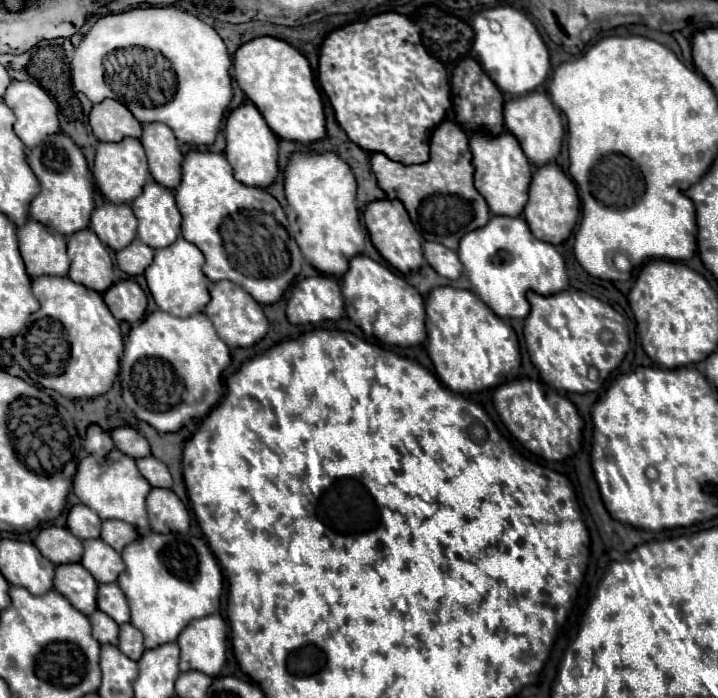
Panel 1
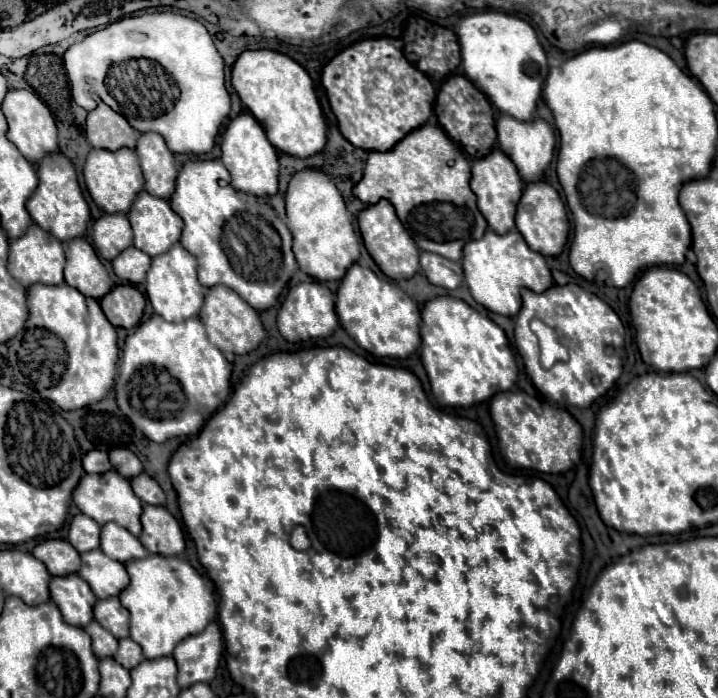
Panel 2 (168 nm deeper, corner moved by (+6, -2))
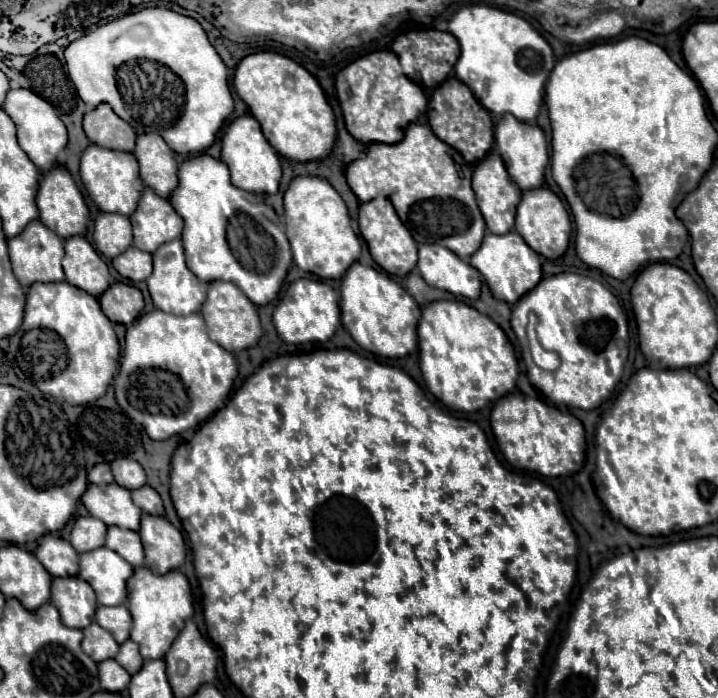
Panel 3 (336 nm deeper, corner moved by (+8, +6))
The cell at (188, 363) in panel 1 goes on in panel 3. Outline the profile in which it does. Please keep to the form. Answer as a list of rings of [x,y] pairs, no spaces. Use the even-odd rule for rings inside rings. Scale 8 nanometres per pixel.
[[[155,309],[127,327],[121,367],[113,381],[115,397],[151,439],[161,441],[199,427],[225,405],[237,375],[235,365],[235,357],[209,339],[201,313],[177,317]]]

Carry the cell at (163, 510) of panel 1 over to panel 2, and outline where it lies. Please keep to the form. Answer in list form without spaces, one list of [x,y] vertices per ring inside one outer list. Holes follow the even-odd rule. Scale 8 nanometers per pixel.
[[[143,505],[141,525],[143,533],[139,535],[139,541],[151,555],[181,555],[185,551],[183,531],[165,507]]]

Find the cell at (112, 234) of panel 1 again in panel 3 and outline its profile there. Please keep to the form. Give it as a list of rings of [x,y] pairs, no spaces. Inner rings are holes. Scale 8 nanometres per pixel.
[[[99,213],[99,217],[95,219],[93,241],[107,259],[117,257],[133,241],[129,217],[119,213]]]

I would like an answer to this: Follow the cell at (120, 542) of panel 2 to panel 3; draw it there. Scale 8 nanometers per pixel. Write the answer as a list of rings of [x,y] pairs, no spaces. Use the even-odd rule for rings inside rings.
[[[111,525],[107,529],[105,545],[109,549],[113,549],[115,553],[119,553],[133,567],[139,567],[145,563],[143,547],[141,547],[141,539],[139,539],[137,531],[129,531],[129,529],[121,529],[121,527]]]

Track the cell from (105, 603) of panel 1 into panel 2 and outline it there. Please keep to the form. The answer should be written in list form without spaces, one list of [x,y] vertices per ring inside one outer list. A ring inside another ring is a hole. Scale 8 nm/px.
[[[117,597],[97,601],[95,621],[105,625],[105,629],[109,629],[117,639],[125,639],[129,635],[129,613]]]

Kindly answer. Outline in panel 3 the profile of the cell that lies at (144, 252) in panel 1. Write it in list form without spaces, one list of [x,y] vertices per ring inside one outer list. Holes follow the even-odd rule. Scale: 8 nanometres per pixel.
[[[129,247],[121,255],[113,259],[113,267],[117,273],[131,281],[145,281],[153,271],[153,257],[147,251],[141,251],[137,247]]]

